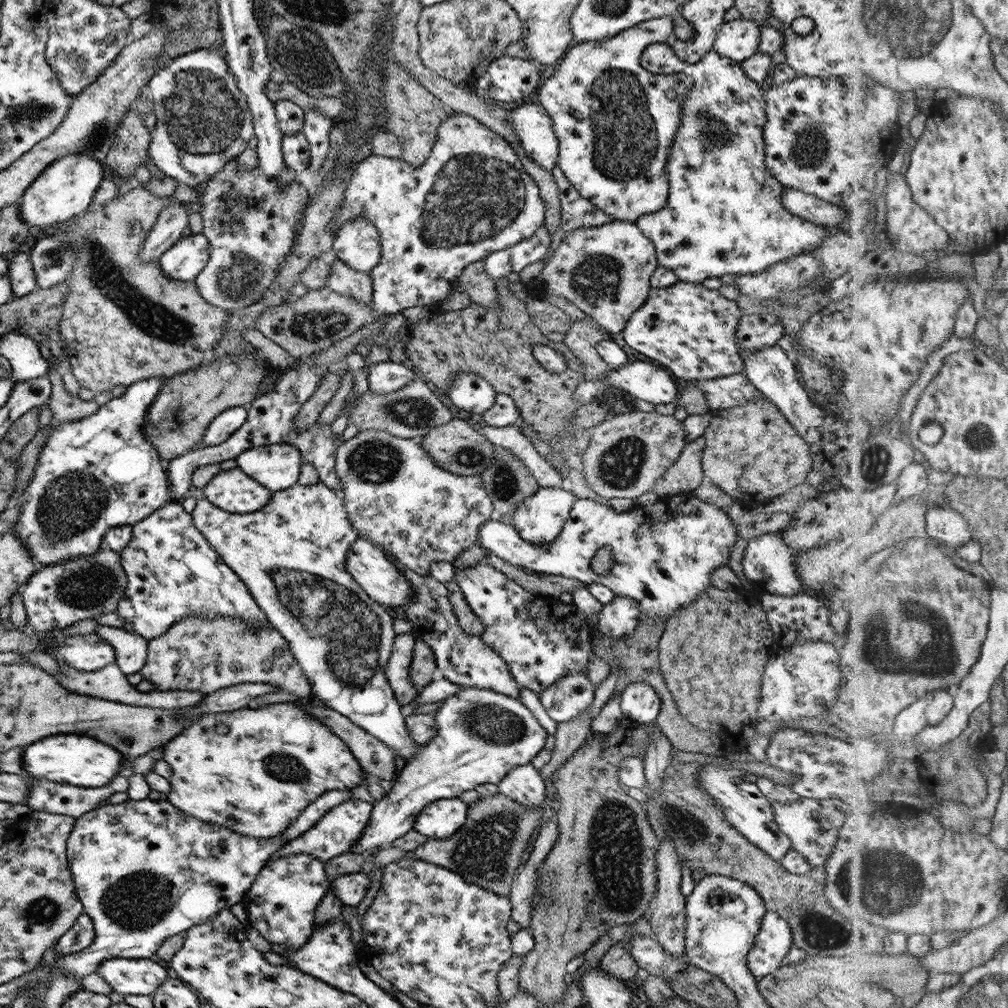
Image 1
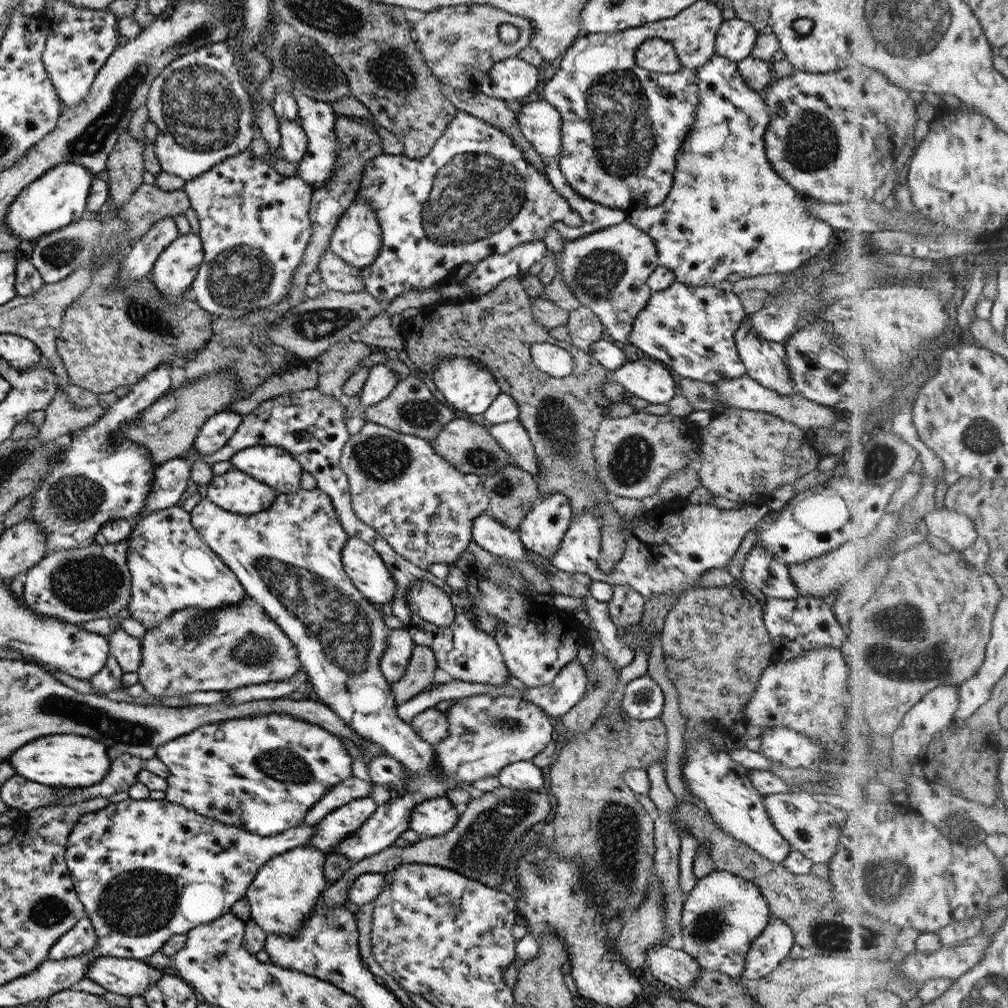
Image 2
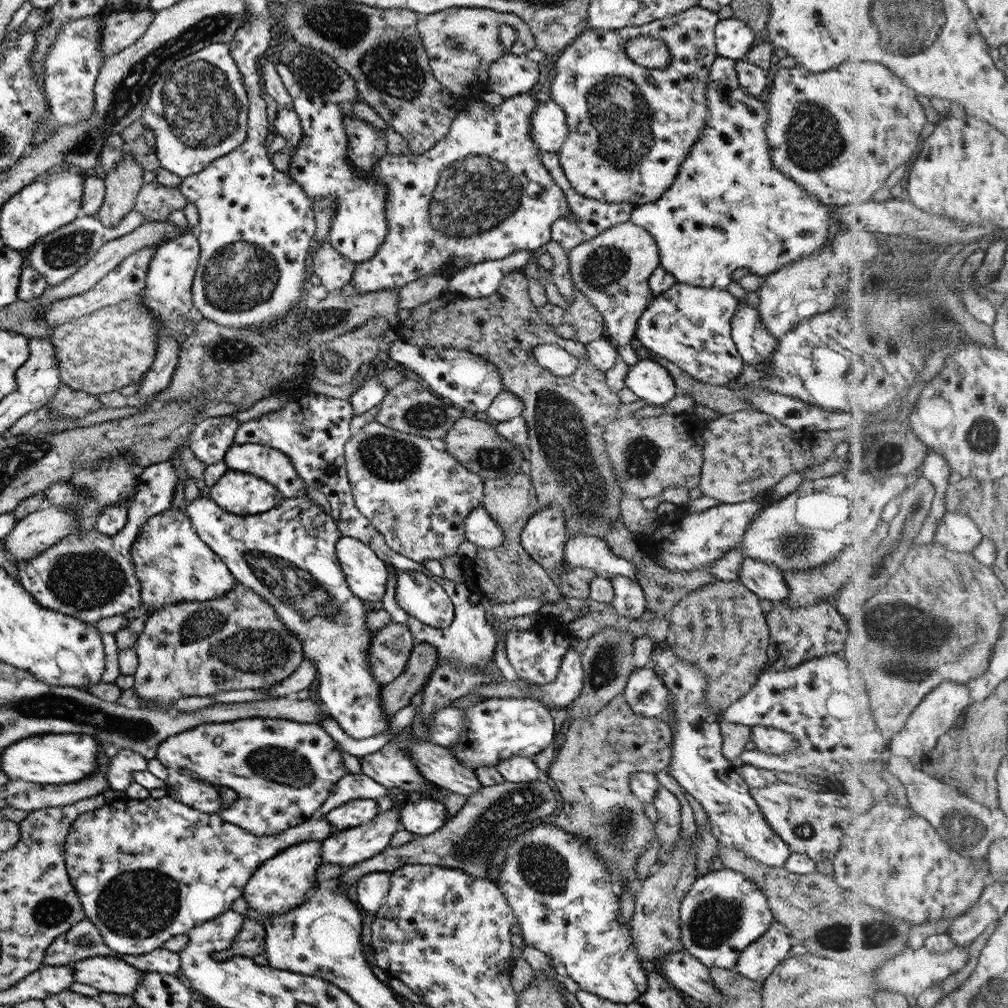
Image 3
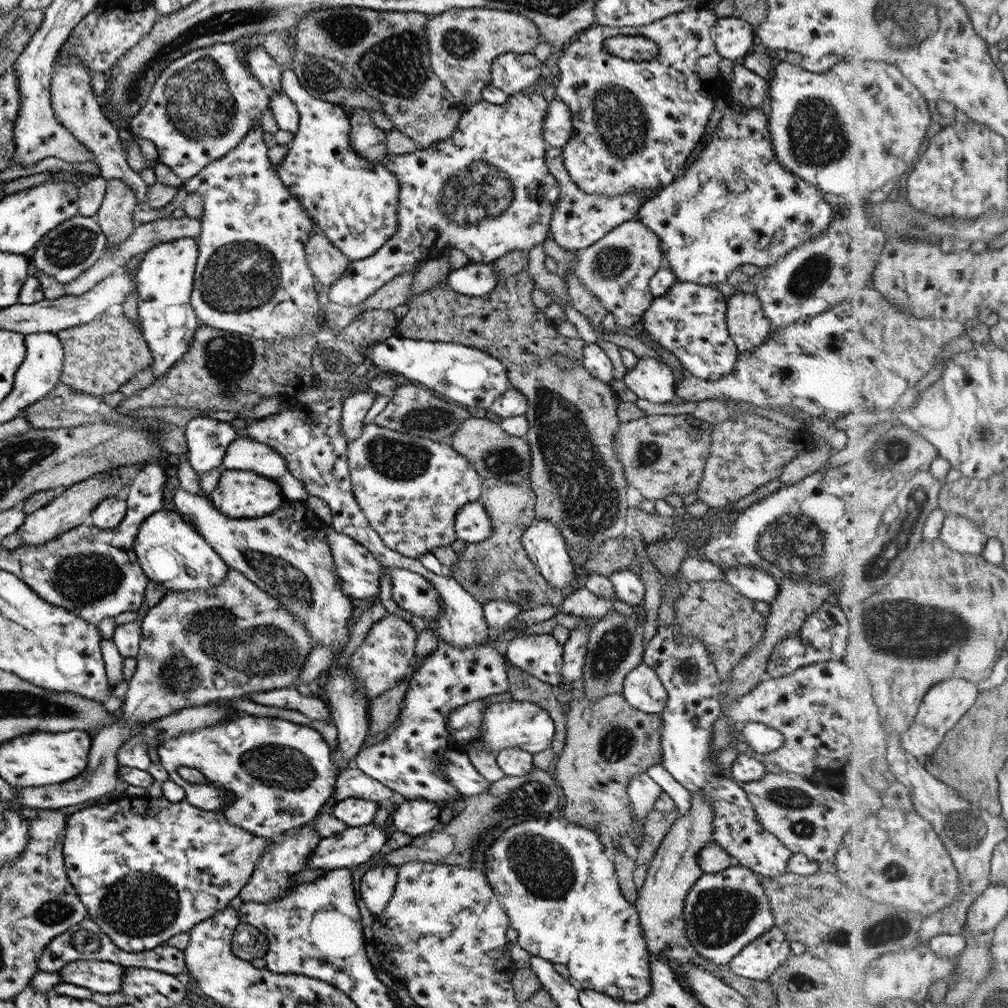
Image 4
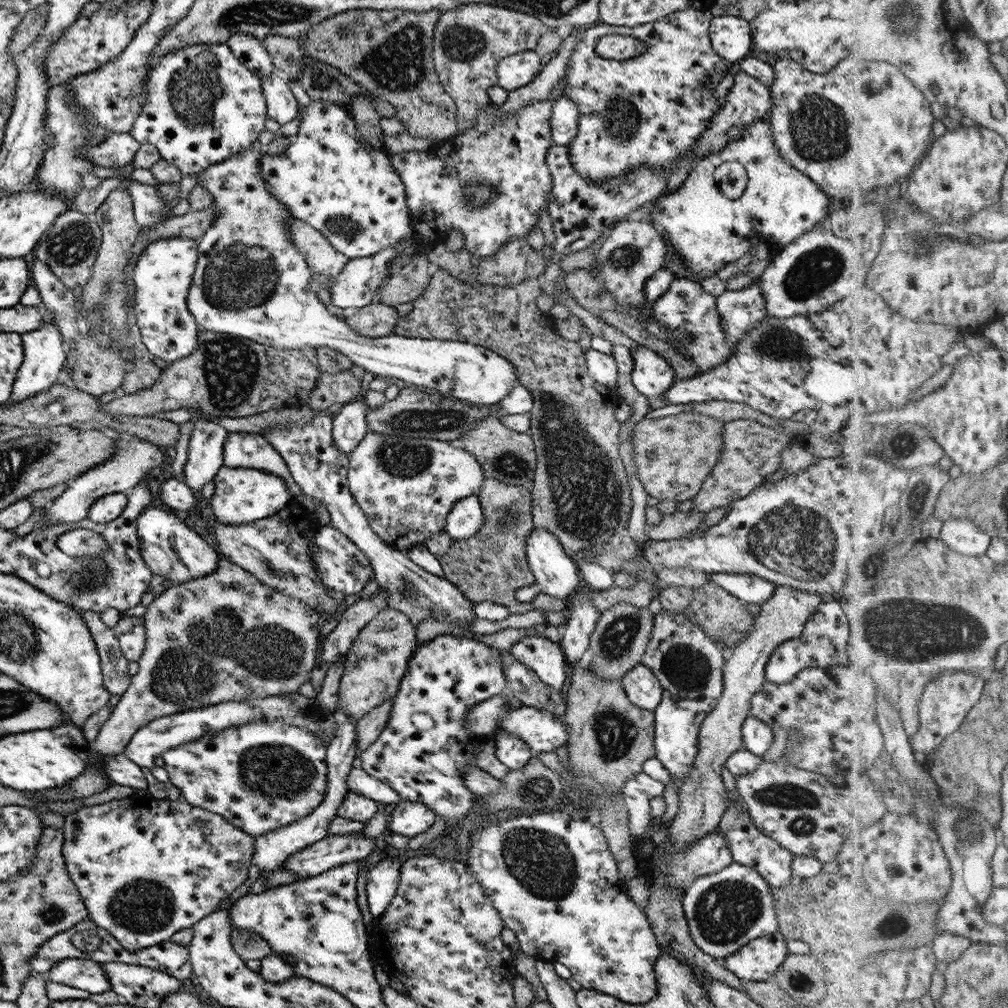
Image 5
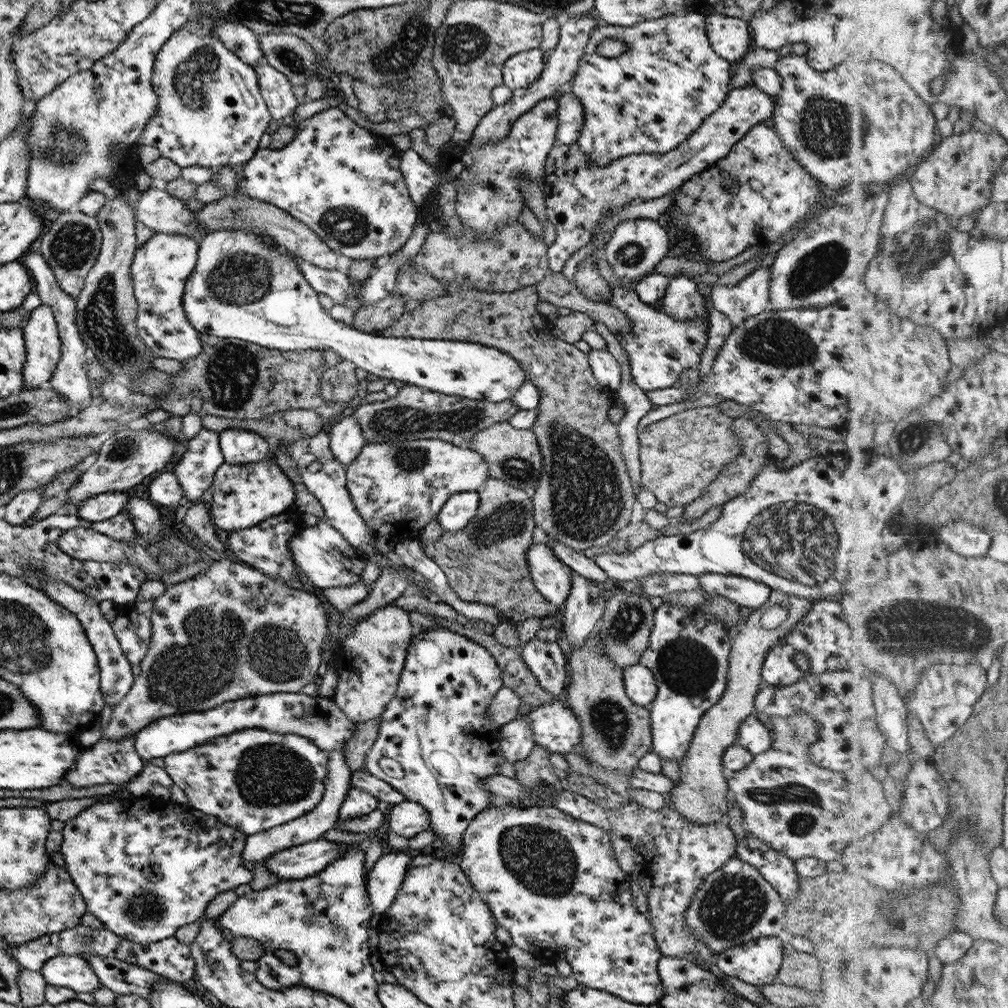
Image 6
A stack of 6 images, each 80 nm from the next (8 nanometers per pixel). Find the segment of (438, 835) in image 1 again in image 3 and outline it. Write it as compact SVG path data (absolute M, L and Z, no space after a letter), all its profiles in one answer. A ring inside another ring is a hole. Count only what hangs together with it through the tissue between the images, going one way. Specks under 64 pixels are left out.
M417 797L401 800L398 819L401 828L416 837L439 830L448 818L442 803L428 797Z

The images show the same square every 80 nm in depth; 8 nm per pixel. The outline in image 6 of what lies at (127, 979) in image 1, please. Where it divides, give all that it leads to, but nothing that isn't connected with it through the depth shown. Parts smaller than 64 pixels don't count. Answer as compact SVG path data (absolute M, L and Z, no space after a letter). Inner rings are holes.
M57 955L43 961L40 975L51 986L67 988L73 993L93 993L101 987L99 979L82 956Z

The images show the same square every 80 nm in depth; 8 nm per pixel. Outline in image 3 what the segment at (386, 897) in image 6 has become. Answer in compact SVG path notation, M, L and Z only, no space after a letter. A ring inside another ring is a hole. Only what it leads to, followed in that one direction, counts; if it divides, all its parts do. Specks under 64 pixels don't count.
M371 872L357 880L355 896L365 913L372 913L383 905L389 889L389 873Z

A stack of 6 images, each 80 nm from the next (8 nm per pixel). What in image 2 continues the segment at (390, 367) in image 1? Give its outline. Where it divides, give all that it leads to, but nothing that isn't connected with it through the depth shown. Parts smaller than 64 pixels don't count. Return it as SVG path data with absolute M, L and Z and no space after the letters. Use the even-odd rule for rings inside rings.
M375 365L368 369L367 379L359 394L360 408L369 407L385 396L389 395L392 388L397 384L395 375L382 365Z

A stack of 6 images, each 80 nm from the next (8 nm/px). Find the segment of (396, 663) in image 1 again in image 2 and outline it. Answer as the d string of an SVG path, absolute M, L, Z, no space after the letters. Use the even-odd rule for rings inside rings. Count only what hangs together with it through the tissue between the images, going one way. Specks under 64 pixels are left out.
M403 627L388 629L384 641L385 648L378 665L382 678L391 684L403 676L415 644Z

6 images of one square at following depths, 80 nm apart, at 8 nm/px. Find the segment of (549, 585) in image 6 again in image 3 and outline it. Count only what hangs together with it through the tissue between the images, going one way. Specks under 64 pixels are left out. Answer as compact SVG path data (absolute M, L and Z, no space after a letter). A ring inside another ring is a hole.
M551 505L537 509L521 529L520 545L523 550L554 578L562 570L563 549L568 539L563 513Z

